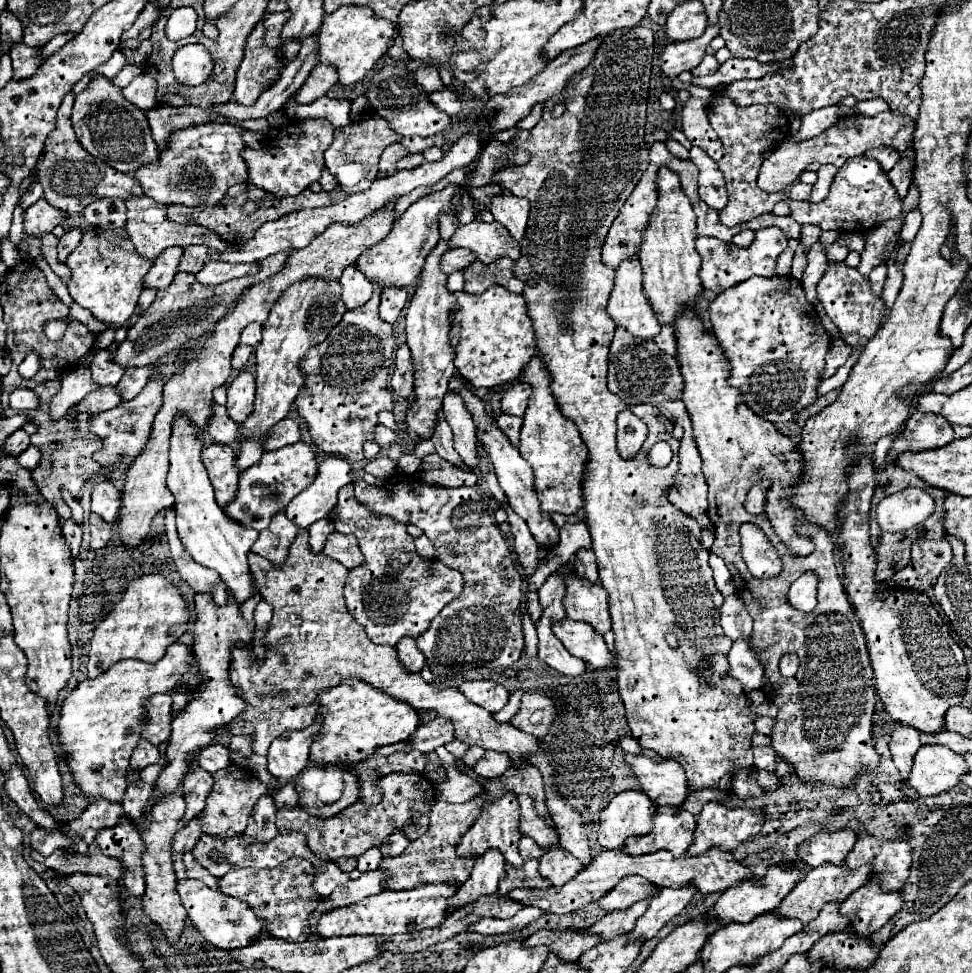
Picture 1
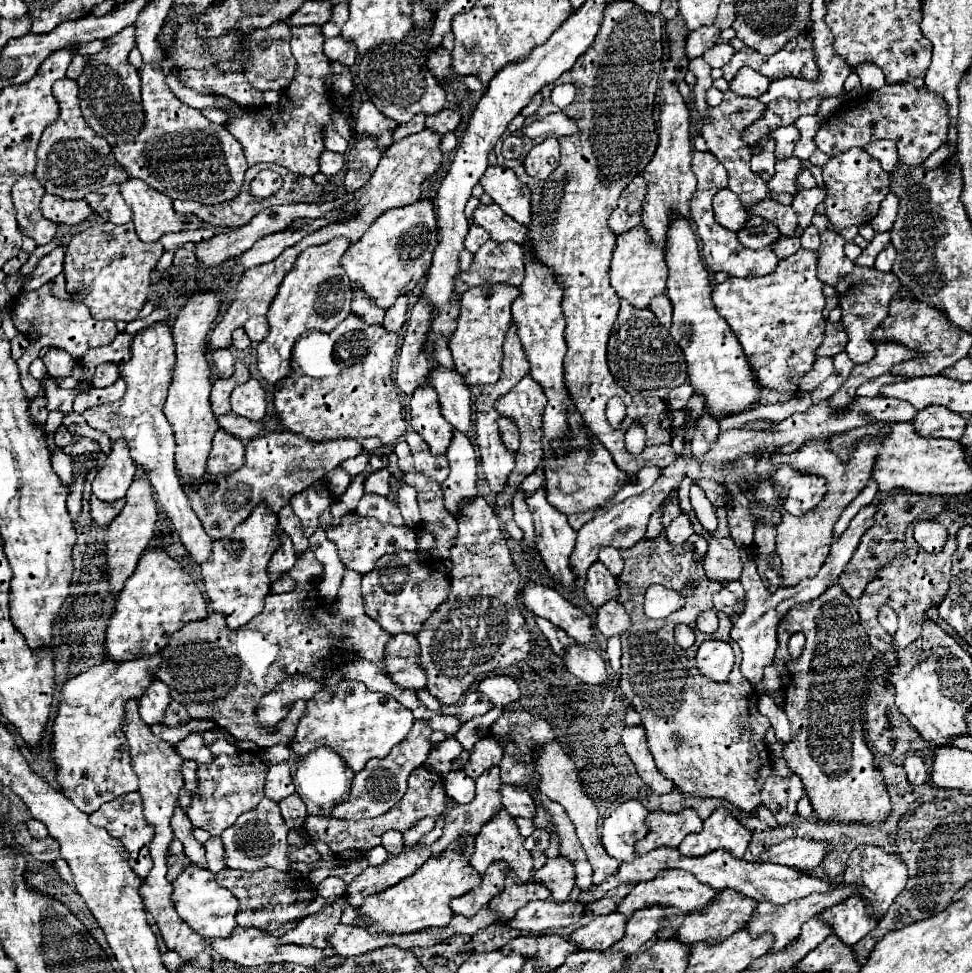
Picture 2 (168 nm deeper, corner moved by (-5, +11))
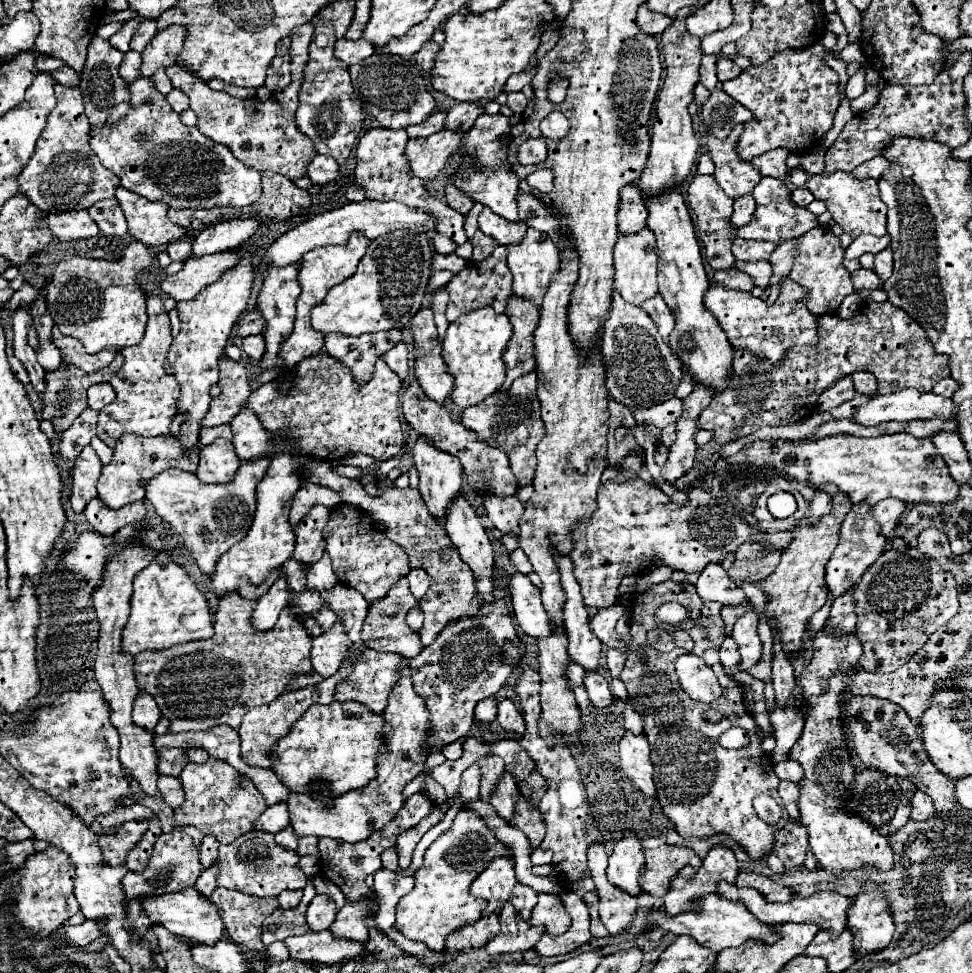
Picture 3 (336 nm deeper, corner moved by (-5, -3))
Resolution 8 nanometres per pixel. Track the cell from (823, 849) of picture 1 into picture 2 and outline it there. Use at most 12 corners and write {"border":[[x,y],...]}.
{"border":[[793,838],[765,850],[759,862],[803,872],[819,866],[829,846]]}

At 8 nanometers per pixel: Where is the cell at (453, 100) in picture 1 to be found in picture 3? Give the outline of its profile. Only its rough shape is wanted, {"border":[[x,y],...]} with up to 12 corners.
{"border":[[431,40],[415,56],[425,72],[435,66],[435,54],[441,48]]}

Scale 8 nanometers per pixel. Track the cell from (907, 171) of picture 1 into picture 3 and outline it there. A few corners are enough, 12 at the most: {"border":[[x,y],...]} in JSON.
{"border":[[859,236],[845,250],[847,260],[865,252],[879,254],[891,244],[889,236]]}

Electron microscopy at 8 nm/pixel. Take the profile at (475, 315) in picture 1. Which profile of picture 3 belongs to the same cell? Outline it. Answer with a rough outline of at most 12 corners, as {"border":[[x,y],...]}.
{"border":[[491,306],[449,324],[451,400],[469,408],[501,388],[511,322]]}

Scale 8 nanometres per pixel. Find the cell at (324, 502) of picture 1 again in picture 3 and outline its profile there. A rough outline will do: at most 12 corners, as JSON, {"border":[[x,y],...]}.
{"border":[[313,506],[295,526],[293,558],[313,564],[323,556],[329,508]]}

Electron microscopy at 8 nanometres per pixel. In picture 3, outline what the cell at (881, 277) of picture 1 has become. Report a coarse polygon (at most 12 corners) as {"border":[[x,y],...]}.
{"border":[[885,248],[875,256],[875,272],[885,282],[893,270],[893,252]]}

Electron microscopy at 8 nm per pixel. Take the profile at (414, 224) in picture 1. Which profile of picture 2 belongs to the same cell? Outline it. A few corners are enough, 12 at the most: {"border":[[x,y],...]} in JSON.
{"border":[[431,200],[379,216],[341,266],[383,310],[437,246]]}

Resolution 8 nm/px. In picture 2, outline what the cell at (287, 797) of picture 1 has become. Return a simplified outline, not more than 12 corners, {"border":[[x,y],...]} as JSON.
{"border":[[297,794],[279,802],[289,828],[305,822],[305,804]]}

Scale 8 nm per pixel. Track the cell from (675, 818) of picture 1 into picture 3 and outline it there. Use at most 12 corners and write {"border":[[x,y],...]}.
{"border":[[643,840],[645,872],[639,884],[661,898],[685,866],[701,866],[687,846]]}

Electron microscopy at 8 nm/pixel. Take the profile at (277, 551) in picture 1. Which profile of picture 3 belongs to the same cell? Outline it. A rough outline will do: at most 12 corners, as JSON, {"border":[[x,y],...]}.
{"border":[[285,572],[259,598],[253,626],[269,630],[289,604]]}

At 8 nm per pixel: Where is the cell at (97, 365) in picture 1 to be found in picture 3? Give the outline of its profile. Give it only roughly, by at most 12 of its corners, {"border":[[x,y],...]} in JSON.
{"border":[[93,384],[89,408],[101,410],[115,400],[111,384]]}

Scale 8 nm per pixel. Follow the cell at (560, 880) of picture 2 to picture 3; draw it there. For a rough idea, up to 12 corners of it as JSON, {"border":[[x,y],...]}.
{"border":[[537,894],[529,924],[551,934],[569,928],[571,918],[559,894]]}

